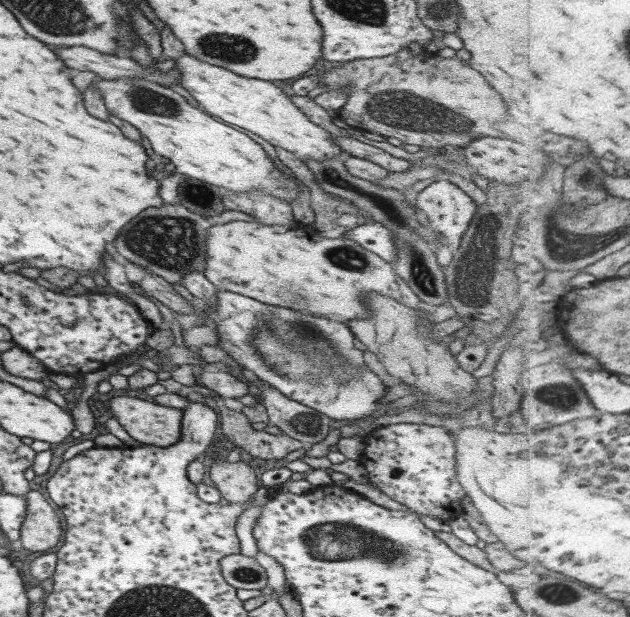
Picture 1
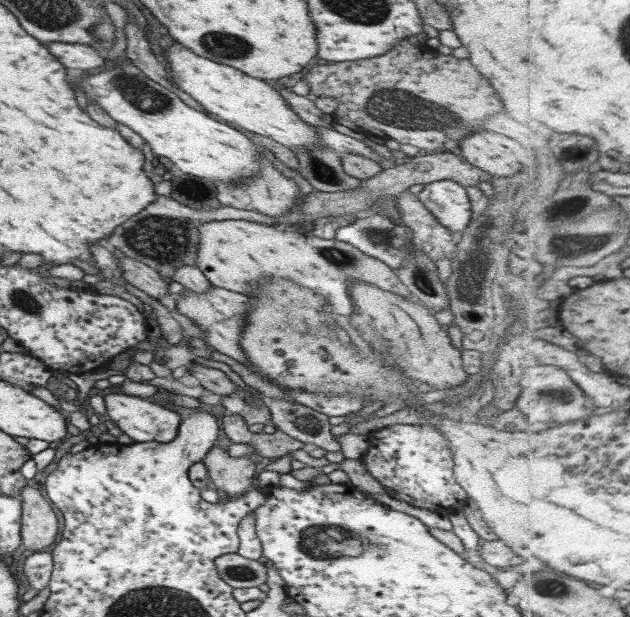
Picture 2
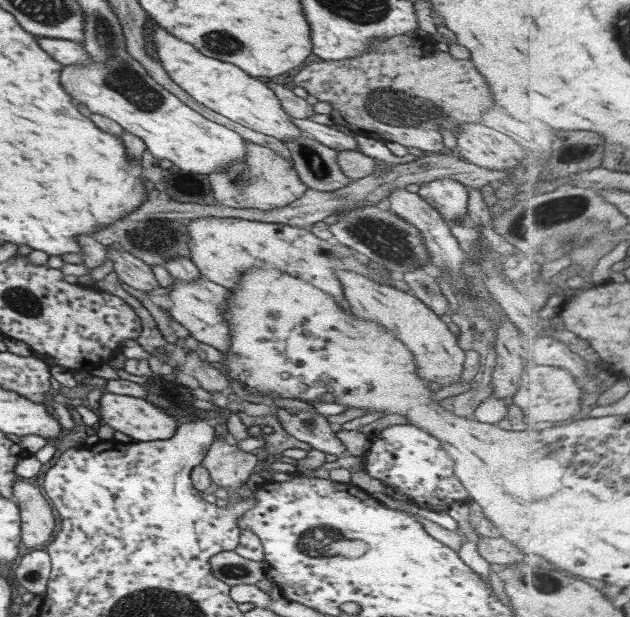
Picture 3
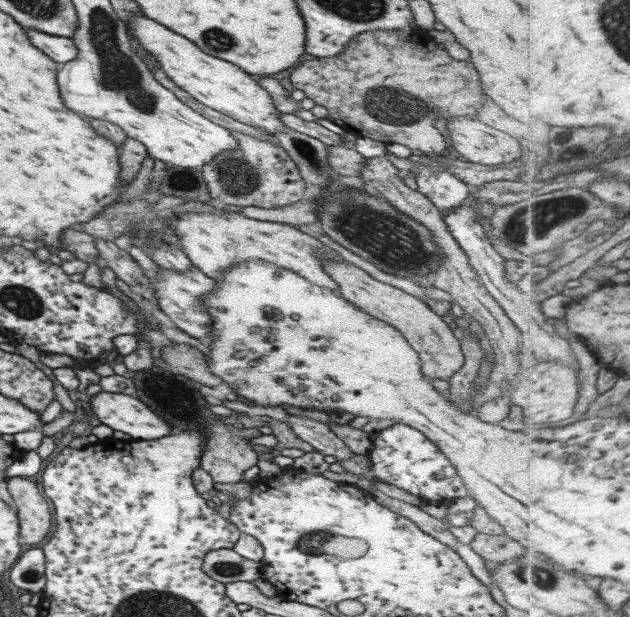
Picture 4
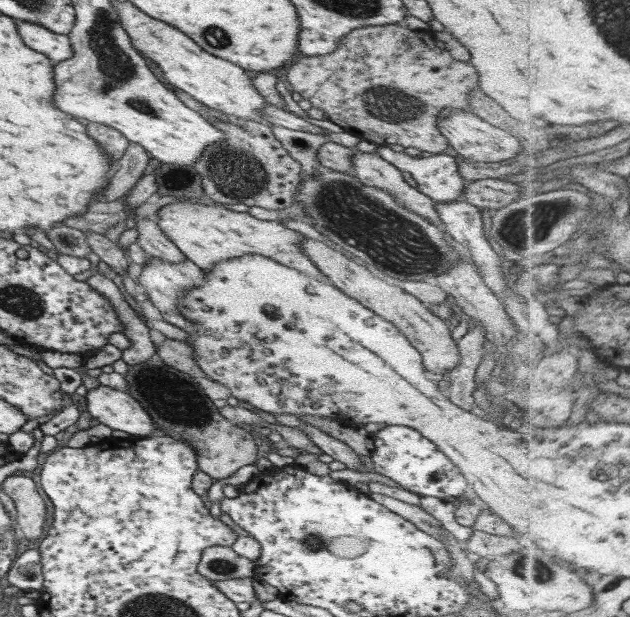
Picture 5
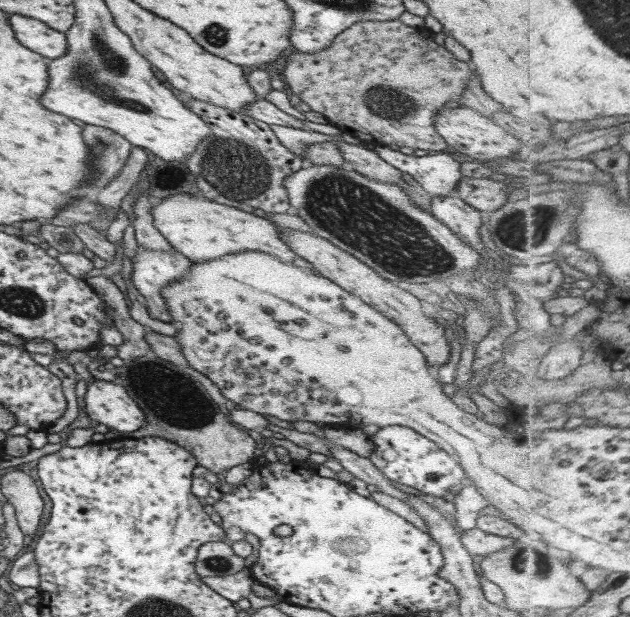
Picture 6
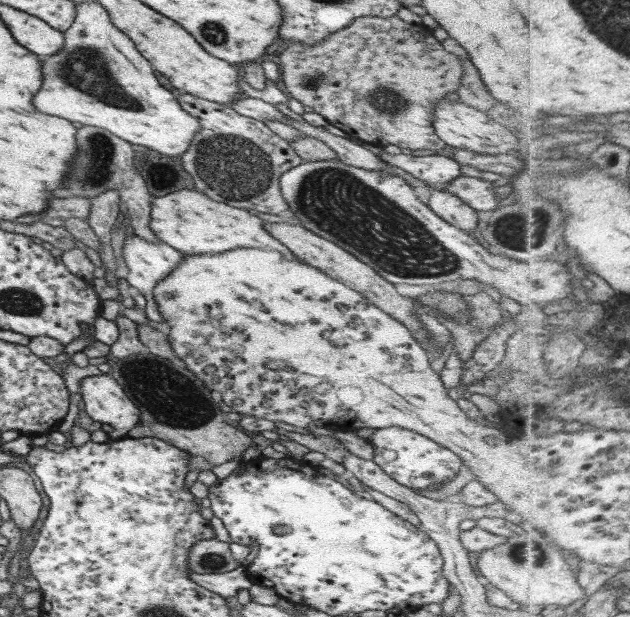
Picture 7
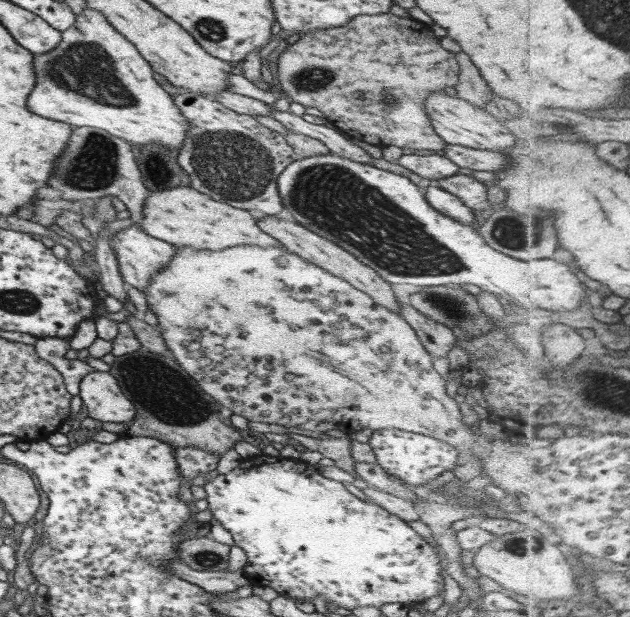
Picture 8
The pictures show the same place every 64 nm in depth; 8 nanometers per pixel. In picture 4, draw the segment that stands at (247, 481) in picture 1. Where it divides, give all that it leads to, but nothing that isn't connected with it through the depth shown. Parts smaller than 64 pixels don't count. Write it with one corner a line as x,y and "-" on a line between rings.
151,364
142,371
128,372
127,376
135,387
135,398
149,406
157,417
161,417
172,432
194,428
200,428
204,432
207,438
203,444
198,468
208,472
213,482
238,482
242,479
243,471
255,466
257,458
249,445
249,436
241,428
235,429
219,416
215,416
207,408
207,402
198,394
198,390
193,388
193,384
184,375
176,374
169,366
158,367

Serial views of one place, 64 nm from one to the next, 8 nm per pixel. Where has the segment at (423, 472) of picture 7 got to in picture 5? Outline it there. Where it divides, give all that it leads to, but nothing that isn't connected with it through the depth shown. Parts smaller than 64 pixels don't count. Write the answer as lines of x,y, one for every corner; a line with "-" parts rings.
386,425
372,435
373,449
369,457
373,472
390,478
401,488
421,496
457,500
468,490
464,476
437,448
419,432
400,425

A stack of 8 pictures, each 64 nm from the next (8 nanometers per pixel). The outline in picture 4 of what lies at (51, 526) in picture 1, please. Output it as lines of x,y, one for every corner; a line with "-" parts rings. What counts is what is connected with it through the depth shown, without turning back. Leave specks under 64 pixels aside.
11,477
7,480
7,492
15,504
19,522
19,537
25,544
41,542
51,526
51,516
45,498
28,477

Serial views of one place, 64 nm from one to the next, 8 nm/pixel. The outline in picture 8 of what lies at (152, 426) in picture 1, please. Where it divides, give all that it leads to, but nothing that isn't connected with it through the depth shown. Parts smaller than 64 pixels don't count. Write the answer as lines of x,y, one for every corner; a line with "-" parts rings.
93,369
79,382
79,394
88,417
103,422
123,422
129,426
135,418
135,409
121,393
113,376

